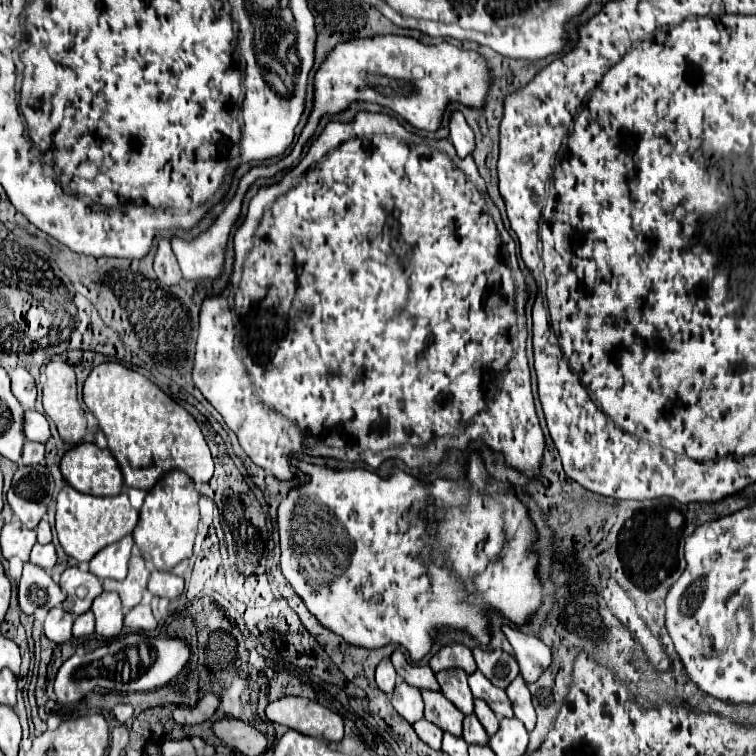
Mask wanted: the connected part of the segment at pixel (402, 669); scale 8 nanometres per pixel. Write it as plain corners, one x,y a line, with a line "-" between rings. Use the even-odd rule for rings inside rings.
395,650
391,654
391,662
393,662
399,678
405,680
407,684
411,684
415,688
439,690
439,684
435,680
435,674
433,674
433,670
429,666
413,666
413,664
409,664
401,650

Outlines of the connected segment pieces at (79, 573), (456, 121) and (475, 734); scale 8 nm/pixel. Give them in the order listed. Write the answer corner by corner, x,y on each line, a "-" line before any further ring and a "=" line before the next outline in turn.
67,568
61,574
61,590
67,594
63,608
73,616
87,612
91,602
103,592
99,578
81,568
=
459,110
451,112
451,118
449,118
449,140
453,142
459,158
465,158
467,154
473,152
473,148
475,148
473,138
475,138
473,130
467,126
463,114
=
475,714
465,716
465,720
463,720
463,738
465,738
469,744
481,744
481,742
487,742
487,740
489,740
487,732
483,730
483,726
481,726
481,722
477,720

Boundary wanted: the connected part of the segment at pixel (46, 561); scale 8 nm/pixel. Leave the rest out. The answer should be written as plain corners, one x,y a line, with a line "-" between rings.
35,544
33,550
31,550
31,562
49,572
57,562
55,546
53,544
45,544
45,546
43,544

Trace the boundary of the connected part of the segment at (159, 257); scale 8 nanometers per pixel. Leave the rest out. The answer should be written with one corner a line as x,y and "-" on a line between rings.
159,238
159,242
157,242
157,252
155,252
153,268
155,268
157,278
165,286
173,286
173,284
177,284
181,280
181,270
177,266
177,258
175,258
167,238

